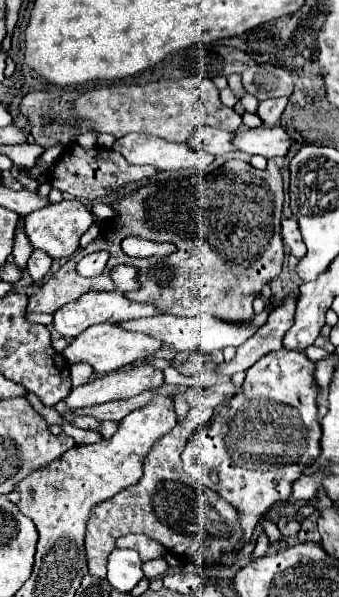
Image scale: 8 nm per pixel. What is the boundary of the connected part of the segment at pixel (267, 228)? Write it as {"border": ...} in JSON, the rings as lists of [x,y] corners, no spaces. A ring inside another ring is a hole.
{"border":[[[231,159],[231,161],[227,161],[225,165],[221,165],[217,171],[213,171],[213,173],[209,173],[209,175],[203,175],[203,177],[187,177],[187,179],[173,179],[173,181],[157,181],[157,183],[145,185],[145,187],[141,187],[137,193],[133,193],[133,195],[129,195],[129,197],[123,197],[123,199],[115,201],[115,203],[113,203],[113,209],[119,211],[119,217],[115,219],[115,223],[119,223],[119,227],[105,225],[95,241],[91,241],[85,249],[77,251],[57,273],[53,273],[53,275],[41,285],[41,289],[39,289],[35,295],[31,295],[29,305],[27,305],[27,311],[29,311],[29,313],[33,313],[33,311],[35,311],[35,313],[55,313],[55,311],[61,309],[63,305],[67,305],[67,303],[71,303],[71,301],[77,301],[83,293],[89,293],[89,291],[113,291],[115,285],[113,285],[109,273],[111,273],[111,269],[113,269],[115,265],[127,263],[127,265],[135,265],[135,267],[139,269],[139,281],[141,281],[141,289],[131,291],[131,293],[125,293],[125,297],[131,299],[131,301],[147,301],[147,303],[157,305],[157,307],[163,309],[165,313],[181,315],[181,317],[191,317],[191,315],[197,315],[197,313],[201,313],[201,311],[207,311],[207,313],[217,315],[217,317],[227,319],[227,321],[245,321],[245,319],[251,319],[251,317],[253,317],[253,299],[255,299],[255,295],[261,293],[261,289],[263,289],[265,283],[273,281],[273,279],[281,273],[281,265],[283,265],[283,257],[285,257],[285,253],[283,253],[283,239],[281,239],[283,177],[281,177],[281,171],[279,171],[279,167],[277,167],[275,161],[269,161],[269,163],[267,163],[267,169],[265,169],[265,171],[259,171],[259,169],[253,169],[249,163],[243,163],[243,161],[239,161],[239,159]],[[125,237],[141,237],[141,239],[149,239],[149,241],[171,241],[171,243],[177,247],[177,253],[173,253],[173,255],[169,255],[169,257],[165,257],[165,259],[155,259],[155,257],[151,257],[151,259],[129,259],[129,255],[125,255],[125,253],[121,251],[121,241],[123,241]],[[101,249],[109,253],[109,261],[107,261],[103,273],[97,275],[97,277],[93,277],[93,279],[81,277],[81,275],[75,271],[77,261],[79,261],[81,257],[85,257],[85,255],[89,255],[89,253],[93,253],[93,251],[101,251]]]}

